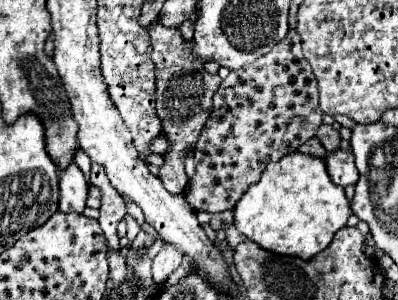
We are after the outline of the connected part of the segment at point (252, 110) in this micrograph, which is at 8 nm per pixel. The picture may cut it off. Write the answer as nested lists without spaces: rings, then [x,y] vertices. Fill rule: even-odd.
[[[290,30],[266,56],[228,74],[214,94],[210,118],[196,144],[196,174],[186,188],[188,204],[202,212],[232,210],[248,186],[260,180],[270,162],[296,152],[322,122],[318,84],[302,56],[300,36]]]

